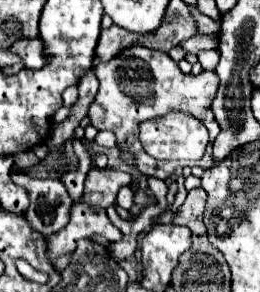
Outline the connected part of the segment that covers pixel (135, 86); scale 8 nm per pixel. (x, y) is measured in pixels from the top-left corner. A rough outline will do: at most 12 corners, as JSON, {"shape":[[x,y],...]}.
{"shape":[[129,46],[93,72],[97,130],[115,132],[139,172],[165,178],[139,124],[169,110],[219,134],[215,72],[183,74],[167,52]]}

